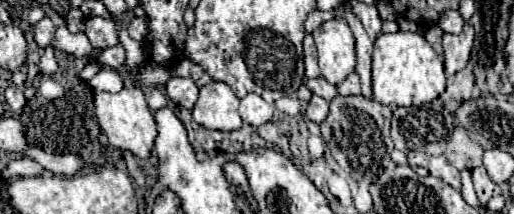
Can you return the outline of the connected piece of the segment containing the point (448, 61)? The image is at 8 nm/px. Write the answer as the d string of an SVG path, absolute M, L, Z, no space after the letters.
M465 23L459 35L451 33L443 35L443 63L447 75L465 69L471 55L471 47L473 47L473 27L469 23Z

